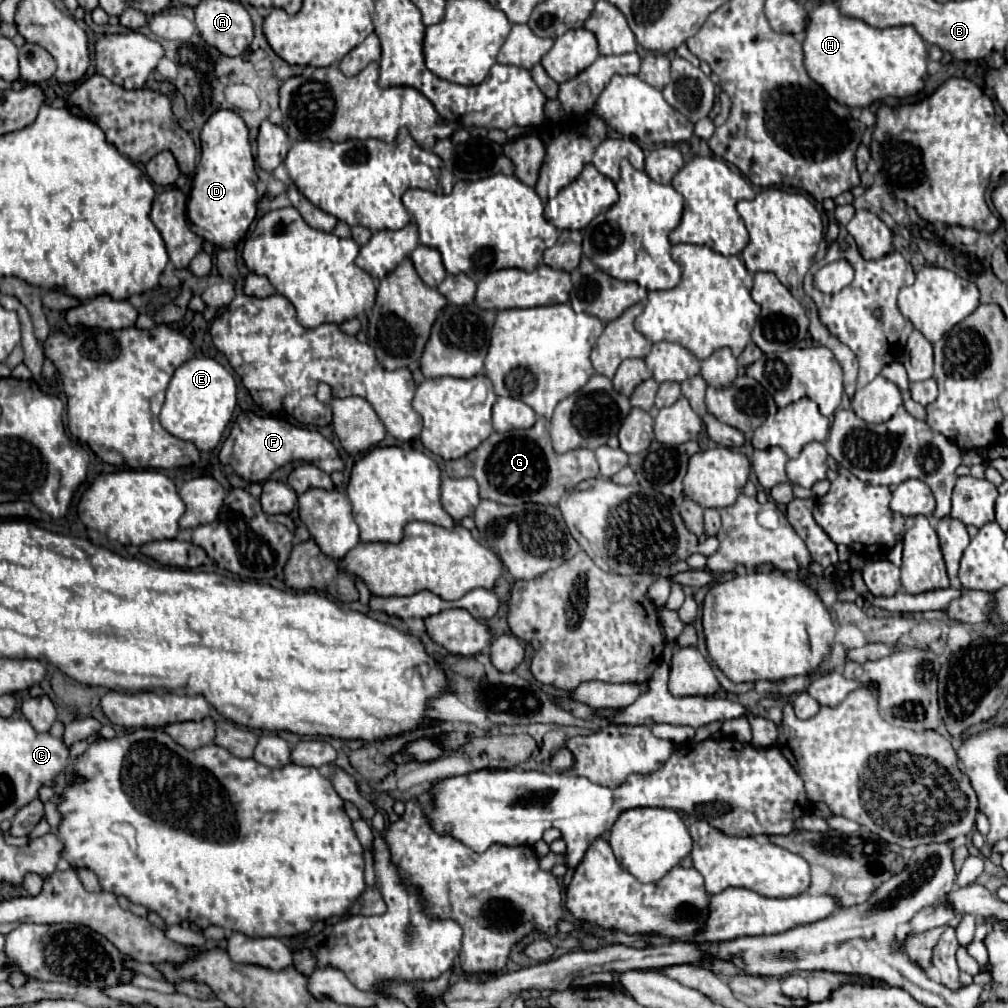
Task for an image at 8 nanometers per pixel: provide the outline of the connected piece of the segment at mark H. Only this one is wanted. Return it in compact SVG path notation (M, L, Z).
M821 3L811 11L803 51L809 77L845 107L869 107L885 97L913 97L925 85L927 45L913 27L875 29L841 15L835 3Z

